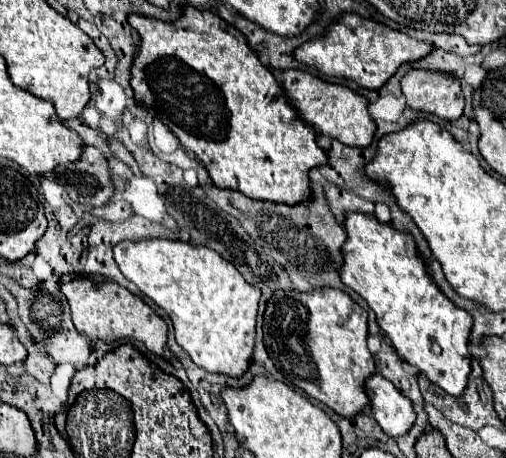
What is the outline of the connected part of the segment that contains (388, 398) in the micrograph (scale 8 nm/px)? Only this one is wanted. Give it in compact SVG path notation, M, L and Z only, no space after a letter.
M381 374L371 376L365 382L365 390L371 400L371 414L385 430L385 434L391 438L405 436L417 418L411 400Z

